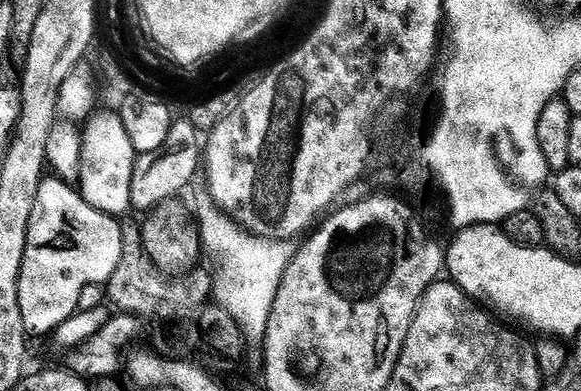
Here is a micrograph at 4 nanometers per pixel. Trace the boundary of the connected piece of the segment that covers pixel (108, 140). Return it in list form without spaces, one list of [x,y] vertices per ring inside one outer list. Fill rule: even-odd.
[[[99,110],[88,115],[85,123],[87,125],[81,128],[82,140],[80,142],[77,190],[82,194],[83,200],[89,202],[89,206],[93,206],[99,212],[104,212],[106,216],[126,217],[132,211],[131,182],[133,180],[133,170],[137,163],[137,153],[133,142],[129,142],[129,134],[125,134],[123,117],[118,111],[102,112],[102,110]]]

